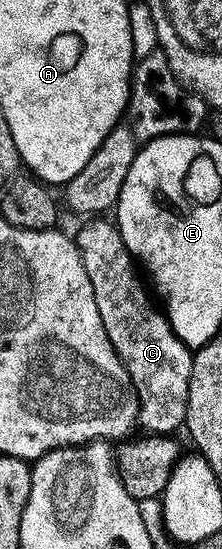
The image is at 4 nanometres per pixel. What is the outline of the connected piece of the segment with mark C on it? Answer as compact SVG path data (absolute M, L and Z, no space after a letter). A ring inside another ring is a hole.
M90 218L90 223L83 224L75 234L83 269L87 269L91 289L95 289L95 306L99 309L99 317L103 317L103 329L107 329L107 337L117 350L117 356L123 361L137 392L140 426L145 426L144 430L149 433L173 433L185 422L194 352L186 343L179 341L171 329L168 317L155 302L133 254L127 245L123 245L116 222L109 220L108 223L103 218Z

